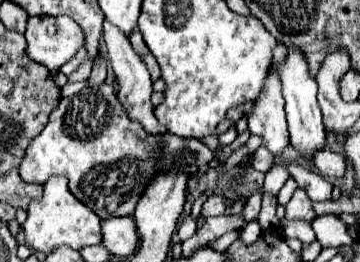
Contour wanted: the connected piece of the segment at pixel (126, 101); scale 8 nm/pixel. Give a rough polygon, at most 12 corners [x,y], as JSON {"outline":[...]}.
{"outline":[[108,21],[104,41],[128,117],[146,133],[154,117],[152,81],[130,41]]}

